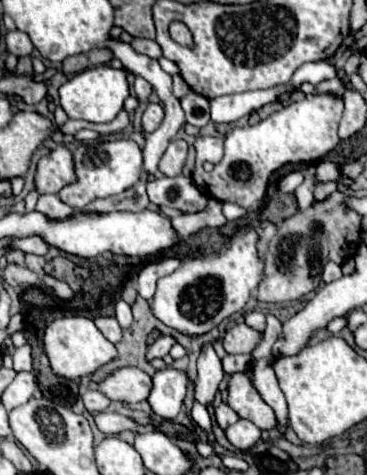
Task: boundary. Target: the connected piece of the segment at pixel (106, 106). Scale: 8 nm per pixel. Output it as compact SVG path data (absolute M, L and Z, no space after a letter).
M95 66L87 68L73 78L69 78L61 88L59 88L59 104L67 112L69 118L77 120L87 120L87 122L111 122L119 110L123 108L125 98L129 96L129 84L125 78L123 70L115 70L111 66Z

